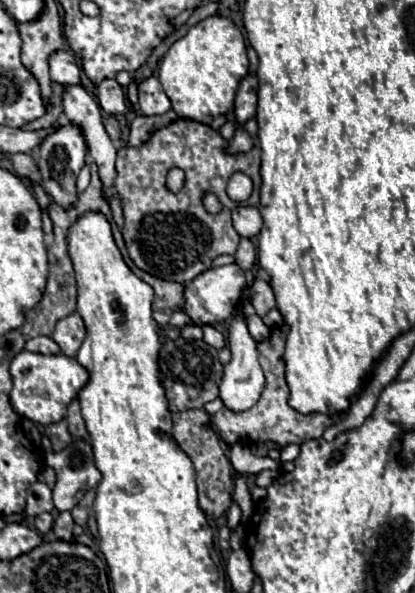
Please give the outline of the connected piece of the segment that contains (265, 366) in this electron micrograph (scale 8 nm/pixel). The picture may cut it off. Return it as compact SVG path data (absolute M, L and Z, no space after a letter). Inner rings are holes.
M282 324L272 330L270 338L258 342L260 366L266 376L266 386L264 386L264 392L262 392L260 400L256 402L256 406L252 406L240 414L236 414L228 408L222 408L226 420L214 420L214 416L212 416L212 422L218 430L218 434L222 436L222 440L228 446L232 446L232 444L254 446L260 442L274 442L276 446L284 448L288 444L302 444L312 438L322 438L324 430L336 422L336 418L332 418L330 414L296 414L296 410L292 410L292 406L288 406L288 384L284 382L284 358L282 358L284 346L286 346L286 336L288 336L288 326Z

